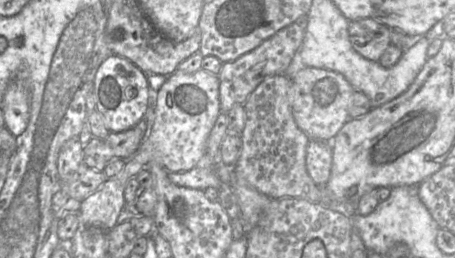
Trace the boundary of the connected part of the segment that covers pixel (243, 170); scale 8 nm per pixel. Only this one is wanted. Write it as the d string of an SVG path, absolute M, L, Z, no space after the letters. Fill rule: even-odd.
M285 74L269 76L244 103L242 150L234 165L234 172L238 183L244 183L271 199L300 198L329 208L332 194L324 186L315 184L306 170L306 148L310 139L294 120L291 86L291 80Z

